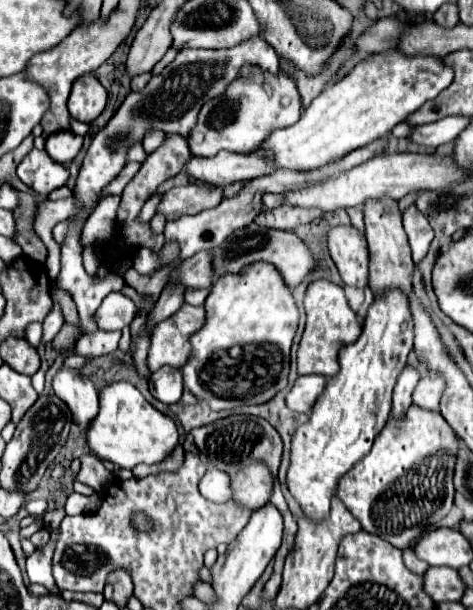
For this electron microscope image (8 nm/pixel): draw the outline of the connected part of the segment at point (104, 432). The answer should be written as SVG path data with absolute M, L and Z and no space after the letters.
M113 383L99 393L101 411L87 431L89 447L99 453L103 461L111 461L121 469L133 469L139 463L161 463L179 445L179 431L171 417L157 411L141 393L129 383Z

